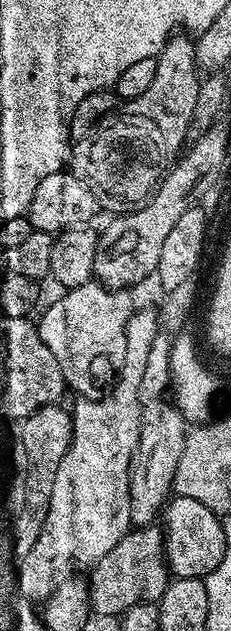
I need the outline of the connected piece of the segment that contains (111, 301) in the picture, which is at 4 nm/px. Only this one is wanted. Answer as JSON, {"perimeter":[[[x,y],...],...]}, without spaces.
{"perimeter":[[[93,281],[86,285],[78,285],[77,287],[65,290],[63,294],[64,296],[62,296],[61,299],[54,300],[53,303],[45,309],[44,316],[42,316],[41,319],[38,319],[40,336],[42,337],[42,341],[46,341],[46,349],[50,349],[50,353],[54,353],[54,358],[57,359],[58,365],[62,369],[62,377],[64,378],[67,390],[69,392],[77,391],[75,394],[81,399],[102,399],[109,391],[111,391],[112,386],[116,384],[116,379],[120,375],[120,366],[126,357],[126,327],[134,310],[132,299],[128,296],[131,294],[124,289],[106,287],[99,281]]]}

